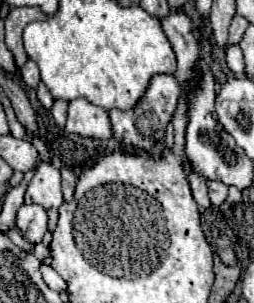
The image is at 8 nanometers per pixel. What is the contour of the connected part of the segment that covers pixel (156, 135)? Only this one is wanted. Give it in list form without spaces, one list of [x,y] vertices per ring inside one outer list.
[[[154,75],[150,85],[148,85],[148,91],[132,109],[128,109],[128,111],[110,109],[110,121],[112,121],[114,137],[122,145],[132,145],[132,147],[138,147],[138,149],[152,153],[152,143],[164,137],[164,129],[176,111],[176,103],[178,103],[180,93],[182,93],[182,89],[180,89],[174,75]]]

